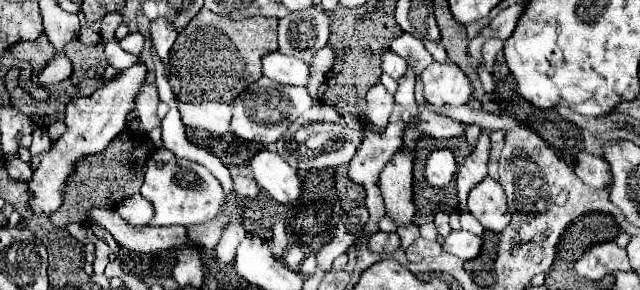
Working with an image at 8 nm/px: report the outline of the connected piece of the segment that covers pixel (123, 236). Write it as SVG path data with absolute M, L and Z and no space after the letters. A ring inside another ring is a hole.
M91 209L91 213L87 213L87 223L107 229L121 247L127 247L137 253L157 253L179 247L189 241L189 231L185 227L175 225L135 229L127 221L123 221L113 209Z

